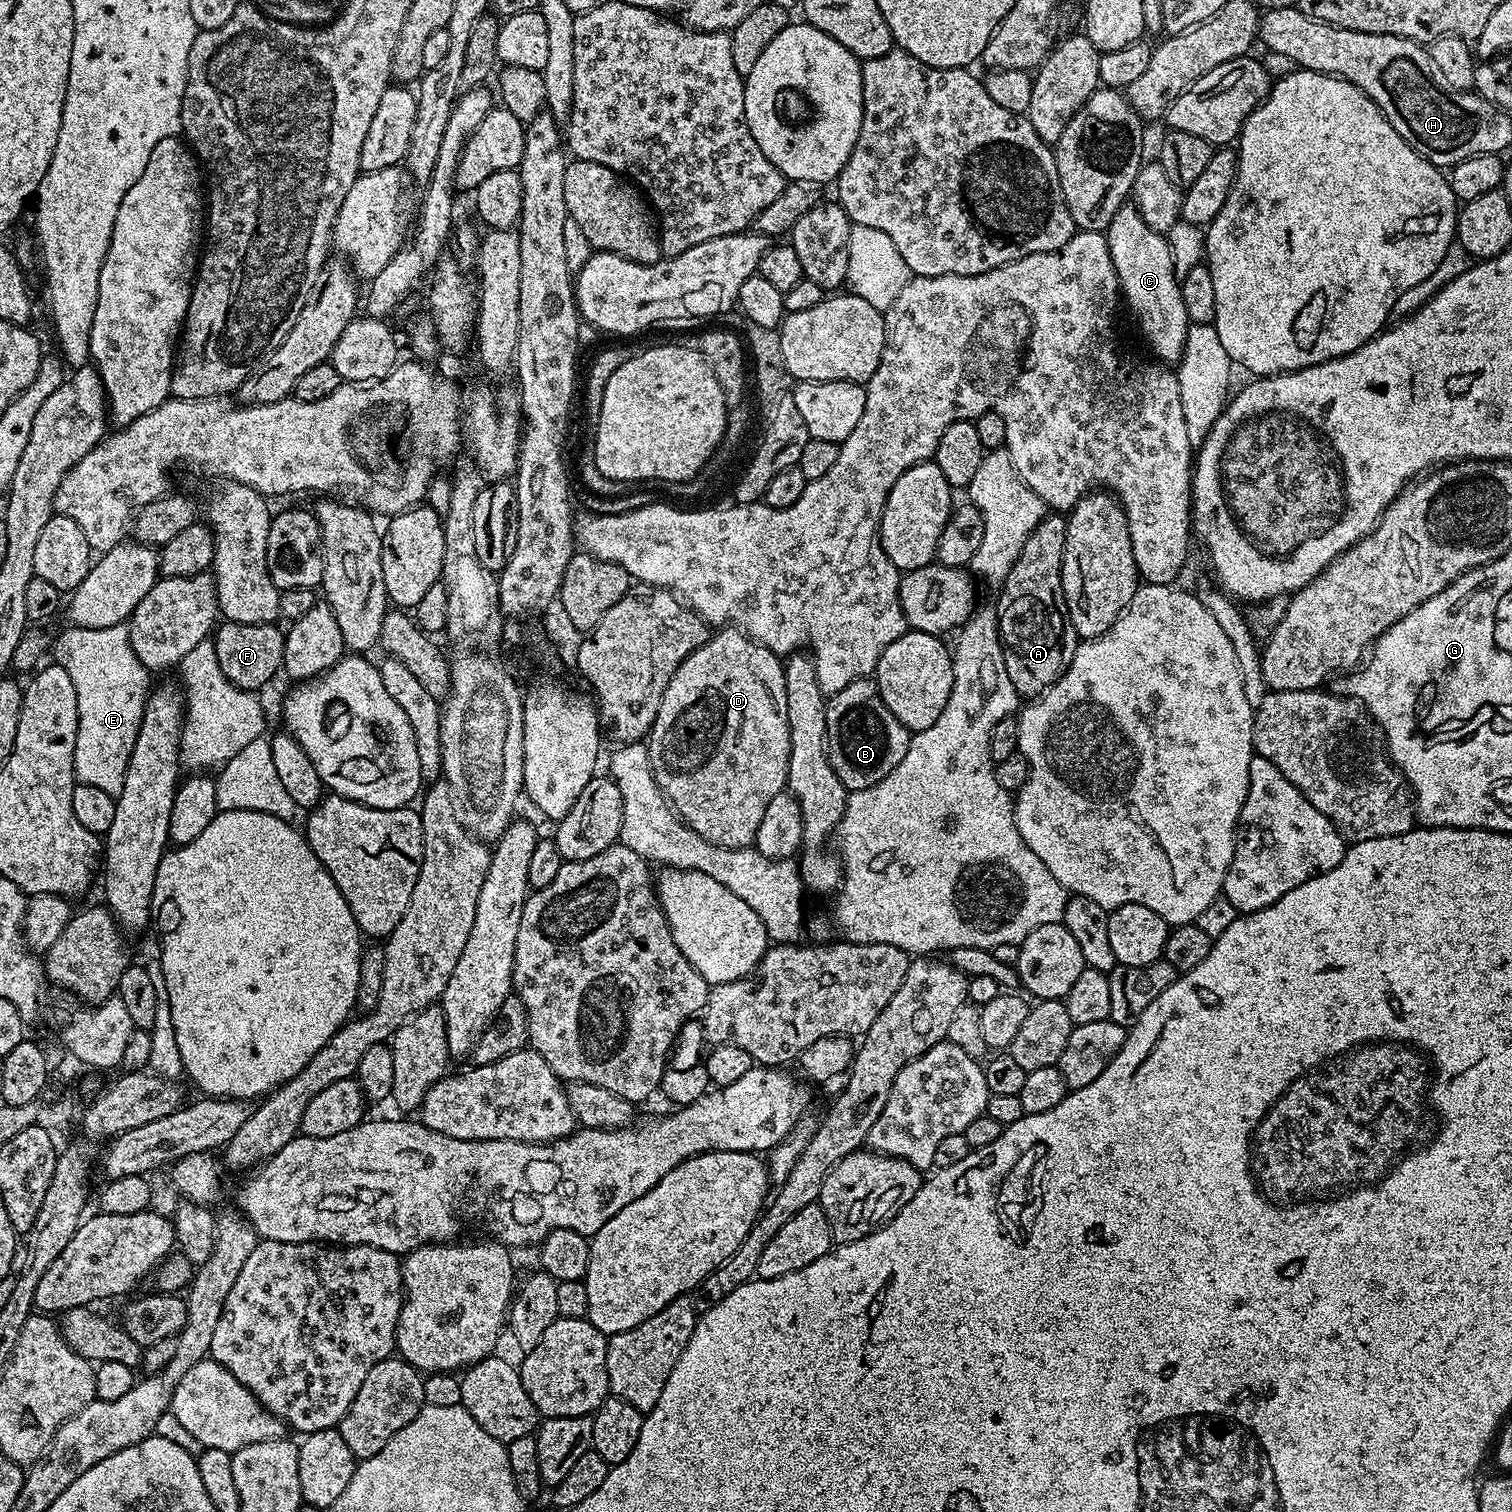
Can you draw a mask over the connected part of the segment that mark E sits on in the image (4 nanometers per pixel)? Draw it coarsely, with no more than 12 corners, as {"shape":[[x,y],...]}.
{"shape":[[69,627],[77,783],[119,796],[151,673],[128,627]]}

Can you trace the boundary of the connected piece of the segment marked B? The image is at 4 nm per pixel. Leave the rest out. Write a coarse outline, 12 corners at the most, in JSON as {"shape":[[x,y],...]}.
{"shape":[[861,678],[826,704],[828,761],[848,792],[882,782],[910,733]]}

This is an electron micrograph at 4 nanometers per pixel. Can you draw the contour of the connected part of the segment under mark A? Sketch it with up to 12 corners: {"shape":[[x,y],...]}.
{"shape":[[1063,515],[1007,569],[998,627],[1006,674],[1039,698],[1070,666]]}

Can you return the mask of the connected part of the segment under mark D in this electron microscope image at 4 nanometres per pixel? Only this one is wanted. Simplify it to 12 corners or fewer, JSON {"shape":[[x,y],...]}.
{"shape":[[781,657],[682,661],[646,737],[708,844],[755,845],[792,750]]}

